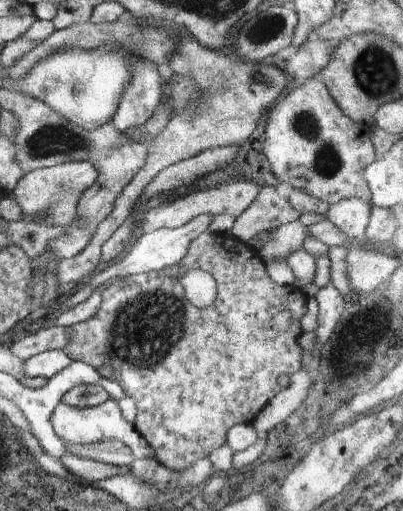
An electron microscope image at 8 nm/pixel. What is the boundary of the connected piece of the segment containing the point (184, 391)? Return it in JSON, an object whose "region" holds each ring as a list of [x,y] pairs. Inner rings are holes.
{"region":[[[210,230],[201,233],[195,241],[189,244],[189,249],[185,254],[185,257],[179,261],[179,276],[191,269],[203,270],[213,279],[217,285],[217,295],[215,301],[209,305],[209,307],[198,308],[195,307],[186,297],[179,278],[167,277],[165,273],[159,271],[152,271],[149,273],[128,275],[123,281],[117,281],[113,283],[109,289],[102,290],[102,303],[101,307],[94,317],[77,323],[73,326],[67,326],[67,333],[69,333],[69,343],[67,347],[63,349],[72,360],[85,362],[92,365],[96,370],[103,365],[109,365],[113,369],[112,379],[115,380],[127,393],[127,397],[133,397],[135,403],[137,403],[137,414],[132,424],[135,429],[143,436],[143,439],[149,443],[149,447],[157,461],[171,469],[171,471],[185,471],[188,467],[191,467],[195,461],[203,459],[205,456],[209,456],[213,449],[225,445],[227,431],[234,425],[245,423],[251,424],[252,421],[263,411],[263,408],[277,395],[280,390],[277,384],[279,375],[293,375],[297,373],[301,368],[301,355],[303,350],[299,347],[298,339],[302,334],[300,319],[307,309],[307,297],[306,294],[301,293],[294,285],[280,286],[269,277],[265,264],[260,258],[260,253],[255,248],[252,248],[249,244],[243,243],[241,240],[237,240],[230,233],[211,233]],[[283,313],[283,319],[277,319],[277,315]]]}

